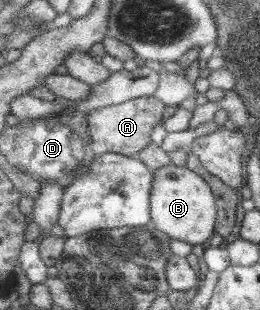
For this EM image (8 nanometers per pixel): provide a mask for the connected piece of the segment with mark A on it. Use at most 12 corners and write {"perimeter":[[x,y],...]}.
{"perimeter":[[137,97],[88,113],[91,140],[137,154],[152,143],[163,104]]}

